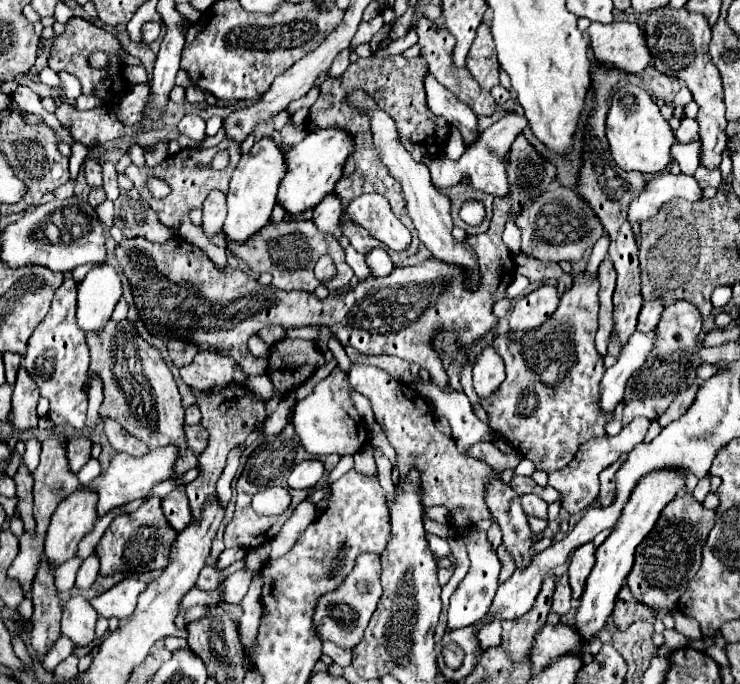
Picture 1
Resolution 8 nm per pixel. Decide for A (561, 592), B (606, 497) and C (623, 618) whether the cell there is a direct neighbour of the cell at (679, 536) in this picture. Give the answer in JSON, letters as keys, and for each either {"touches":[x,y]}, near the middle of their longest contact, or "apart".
{"A":"apart","B":"apart","C":{"touches":[636,599]}}

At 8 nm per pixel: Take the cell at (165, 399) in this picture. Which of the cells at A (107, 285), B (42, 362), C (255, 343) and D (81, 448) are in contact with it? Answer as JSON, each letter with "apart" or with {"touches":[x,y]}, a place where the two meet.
{"A":{"touches":[101,332]},"B":{"touches":[89,355]},"C":"apart","D":"apart"}

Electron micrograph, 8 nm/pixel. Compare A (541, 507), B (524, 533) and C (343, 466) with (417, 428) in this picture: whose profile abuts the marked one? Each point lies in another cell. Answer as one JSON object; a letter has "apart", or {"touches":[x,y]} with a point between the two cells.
{"A":"apart","B":{"touches":[486,499]},"C":"apart"}

